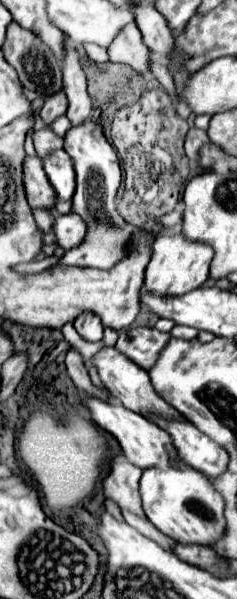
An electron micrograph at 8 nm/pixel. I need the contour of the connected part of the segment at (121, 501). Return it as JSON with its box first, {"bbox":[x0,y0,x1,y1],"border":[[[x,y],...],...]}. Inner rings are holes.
{"bbox":[103,454,143,516],"border":[[[115,454],[111,460],[111,470],[103,480],[105,498],[111,498],[119,504],[119,508],[129,508],[143,516],[141,498],[139,498],[139,478],[141,468],[131,464],[123,454]]]}

